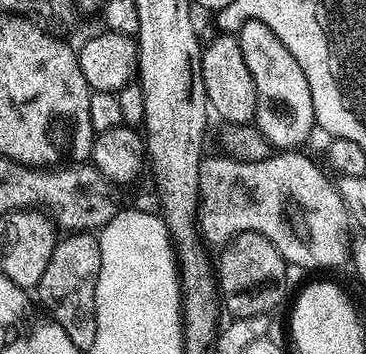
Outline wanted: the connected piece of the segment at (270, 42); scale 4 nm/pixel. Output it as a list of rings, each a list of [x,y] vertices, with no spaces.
[[[243,21],[238,29],[241,30],[236,30],[237,42],[239,47],[243,47],[247,71],[251,71],[251,79],[255,79],[255,126],[274,150],[293,151],[304,146],[301,144],[308,139],[309,132],[315,129],[315,122],[311,87],[307,87],[307,75],[303,75],[303,67],[295,63],[295,55],[283,47],[279,35],[275,35],[267,23]]]

